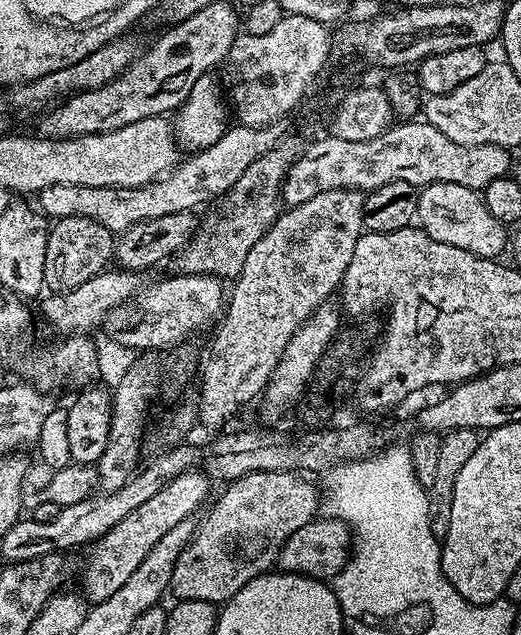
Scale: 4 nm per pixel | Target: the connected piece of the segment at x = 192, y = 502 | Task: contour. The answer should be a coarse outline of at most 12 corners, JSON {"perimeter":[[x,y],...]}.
{"perimeter":[[177,475],[90,546],[86,600],[120,590],[154,544],[210,491]]}

